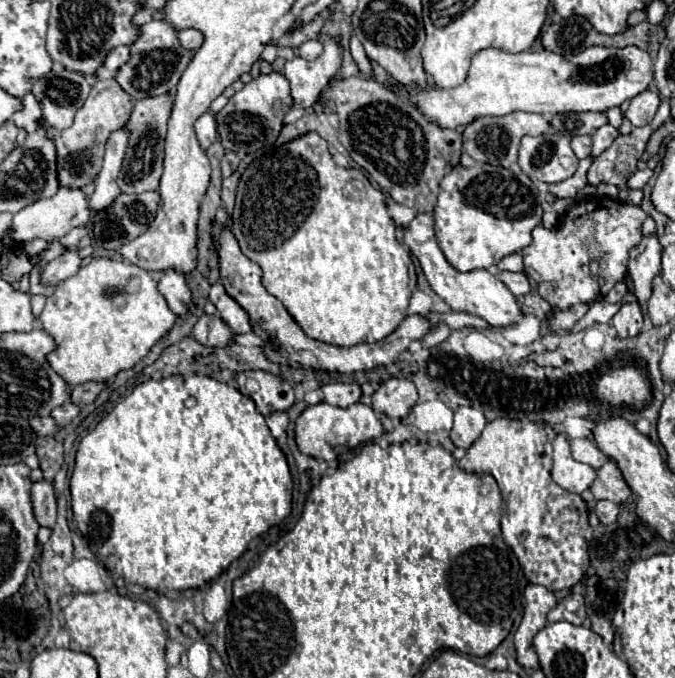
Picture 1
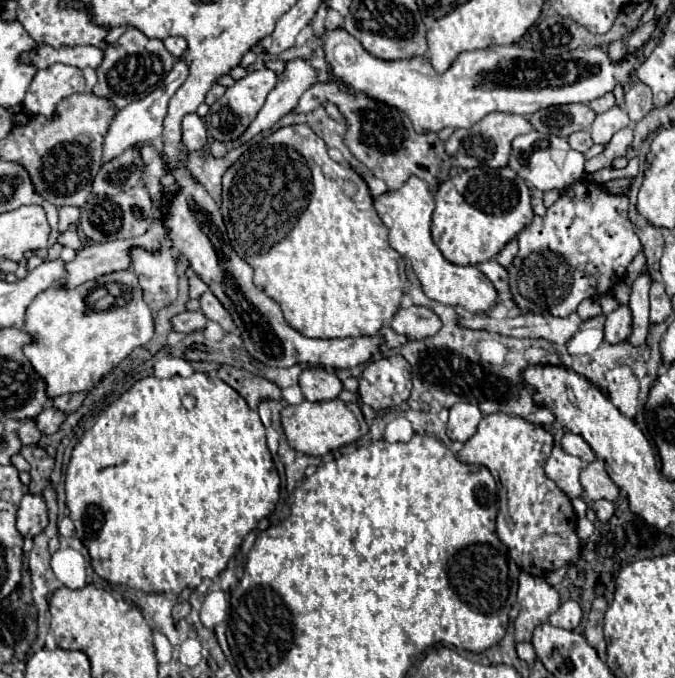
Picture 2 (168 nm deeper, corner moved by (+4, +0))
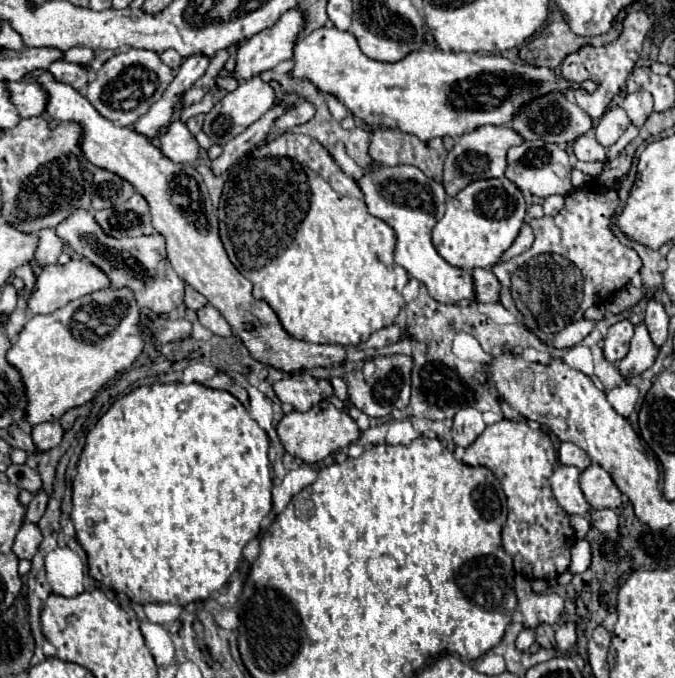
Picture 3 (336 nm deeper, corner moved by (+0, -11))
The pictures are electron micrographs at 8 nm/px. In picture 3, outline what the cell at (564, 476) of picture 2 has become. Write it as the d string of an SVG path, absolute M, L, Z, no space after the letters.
M559 464L553 472L553 476L549 478L549 484L551 484L551 490L553 490L557 502L569 514L587 514L589 512L589 504L579 488L579 474L581 474L579 468Z

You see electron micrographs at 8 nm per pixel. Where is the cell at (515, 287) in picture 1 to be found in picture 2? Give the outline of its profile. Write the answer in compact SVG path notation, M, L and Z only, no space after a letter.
M495 259L491 261L485 261L485 263L479 263L477 269L493 283L493 287L497 289L497 293L503 293L503 291L509 291L509 275L507 275L507 269L501 267Z

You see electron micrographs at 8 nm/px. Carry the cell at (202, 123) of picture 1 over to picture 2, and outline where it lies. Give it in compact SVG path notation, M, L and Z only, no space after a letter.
M189 113L181 121L183 135L181 141L187 147L187 151L201 151L207 145L207 131L205 123L197 117L197 113Z

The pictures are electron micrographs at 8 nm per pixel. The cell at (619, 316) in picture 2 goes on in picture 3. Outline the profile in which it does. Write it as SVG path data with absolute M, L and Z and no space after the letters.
M629 320L613 324L605 336L605 346L603 346L605 358L611 362L619 362L627 354L631 338L633 338L633 324Z

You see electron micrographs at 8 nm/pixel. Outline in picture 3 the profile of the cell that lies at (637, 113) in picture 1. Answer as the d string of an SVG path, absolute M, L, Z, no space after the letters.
M635 92L627 94L619 106L627 112L631 124L641 128L653 112L653 98L649 96L649 92Z

